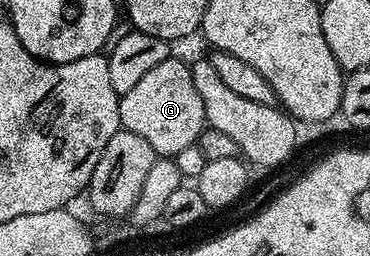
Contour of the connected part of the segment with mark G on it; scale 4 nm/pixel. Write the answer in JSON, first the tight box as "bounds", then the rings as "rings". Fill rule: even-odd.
{"bounds":[120,55,207,159],"rings":[[[170,55],[163,59],[163,63],[159,63],[159,67],[147,71],[147,75],[143,75],[143,79],[139,79],[139,83],[131,87],[131,91],[120,94],[120,99],[121,128],[147,139],[147,143],[151,143],[153,150],[160,156],[172,159],[176,153],[183,151],[183,147],[197,144],[199,135],[207,128],[203,99],[200,98],[199,91],[195,91],[195,79],[191,79],[190,62],[180,61],[177,55]]]}

